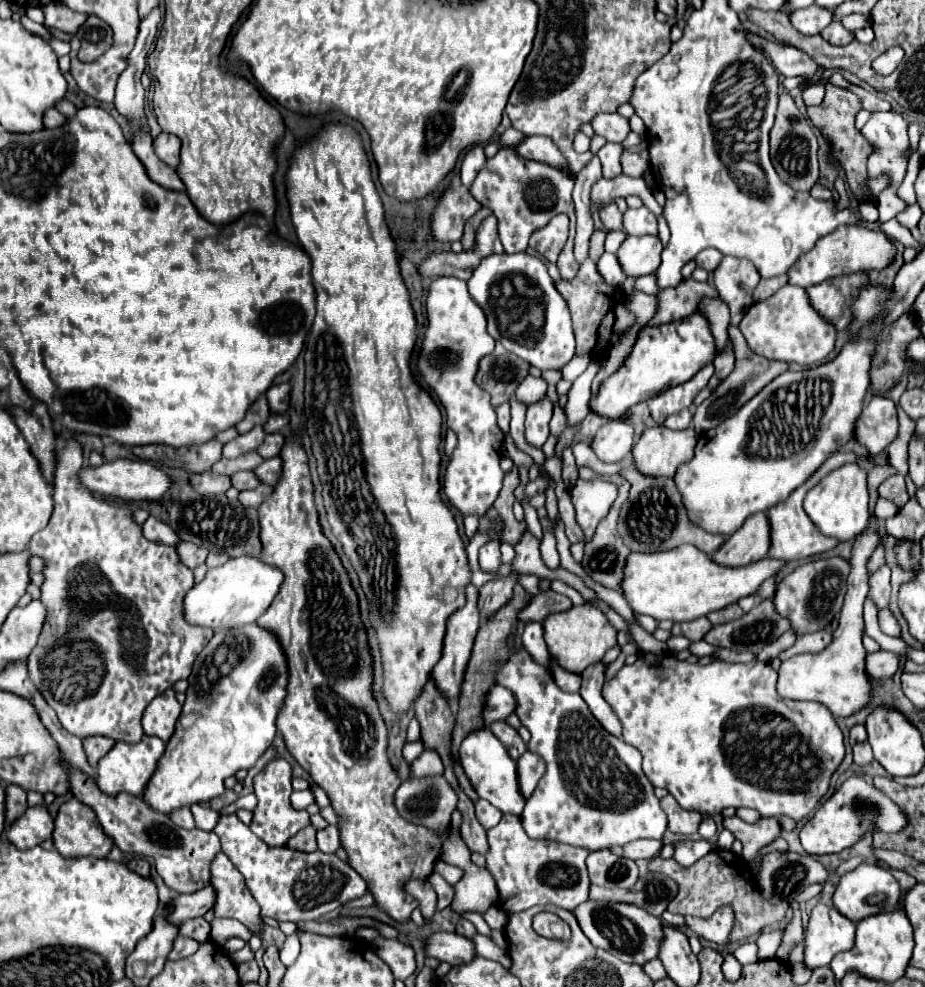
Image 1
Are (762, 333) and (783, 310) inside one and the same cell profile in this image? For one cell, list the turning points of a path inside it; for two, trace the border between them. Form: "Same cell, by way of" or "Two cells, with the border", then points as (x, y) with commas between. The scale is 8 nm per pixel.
Same cell, by way of (779, 334)

